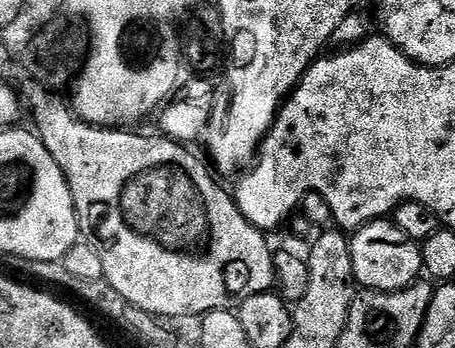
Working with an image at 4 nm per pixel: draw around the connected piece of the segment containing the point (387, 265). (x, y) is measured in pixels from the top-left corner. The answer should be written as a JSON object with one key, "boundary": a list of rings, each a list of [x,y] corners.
{"boundary":[[[388,218],[374,219],[372,223],[364,223],[358,231],[352,232],[349,240],[351,251],[351,262],[354,265],[354,277],[362,288],[370,291],[402,291],[404,287],[410,287],[412,283],[418,282],[422,278],[423,268],[421,265],[421,244],[414,241],[411,237],[407,237],[407,233],[403,233],[403,229],[399,229],[397,224],[390,221]]]}

